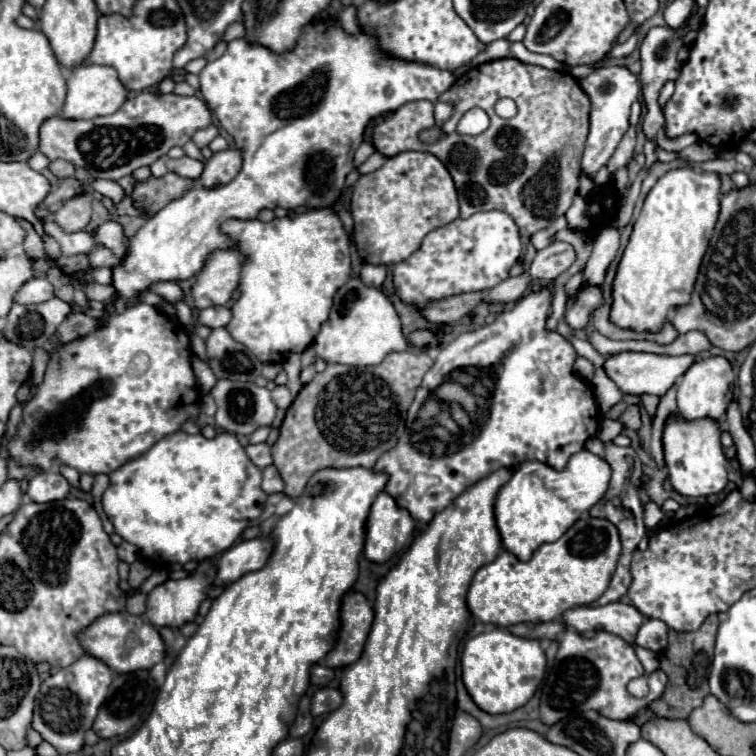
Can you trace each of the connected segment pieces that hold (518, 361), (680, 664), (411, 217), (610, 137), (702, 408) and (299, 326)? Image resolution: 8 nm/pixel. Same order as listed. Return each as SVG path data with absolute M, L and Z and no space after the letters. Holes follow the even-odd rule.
M543 286L539 292L527 292L511 312L499 314L499 318L493 324L487 324L483 328L477 328L473 332L461 334L457 340L449 342L439 354L425 376L415 402L409 408L409 432L403 434L403 438L397 442L395 448L387 450L373 466L373 472L385 472L389 476L385 484L385 492L397 502L399 508L405 508L411 518L423 526L427 526L435 512L441 512L455 500L455 496L463 494L471 484L477 484L491 472L497 472L499 468L517 468L523 462L543 462L555 470L563 470L567 466L567 460L583 450L587 438L595 436L599 430L601 414L593 400L591 386L575 376L573 362L577 358L573 346L559 336L557 332L545 332L545 320L551 308L553 292L549 286ZM465 368L477 368L485 370L487 378L491 378L491 392L487 400L487 416L481 420L481 424L475 424L475 430L467 442L467 446L445 446L441 438L437 436L417 436L413 424L417 420L421 404L429 398L429 394L443 384L445 376L449 376L453 370L465 370Z
M711 614L699 630L695 632L669 632L669 646L665 654L659 658L661 670L667 672L669 684L665 688L665 694L655 700L649 708L655 712L655 716L665 718L689 718L689 714L703 704L703 698L709 694L707 686L707 674L711 666L711 656L715 648L715 632L719 630L719 616Z
M401 152L397 156L387 158L387 162L371 172L361 176L353 186L351 196L351 216L355 222L355 246L363 262L369 264L397 264L407 260L423 242L423 238L435 230L441 228L455 218L459 218L459 198L455 184L451 180L451 174L447 172L445 164L429 154L429 152Z
M605 66L589 74L585 80L581 80L581 88L591 98L591 124L589 124L589 138L585 142L585 152L581 160L581 174L589 180L595 180L597 172L607 166L611 160L615 148L619 146L623 134L629 128L629 108L639 98L641 86L637 78L623 66Z
M707 356L691 364L687 372L677 380L677 412L687 420L709 416L713 420L721 420L725 416L727 406L733 400L733 386L737 376L725 356Z
M331 208L297 214L291 220L287 216L275 218L273 222L227 220L221 228L237 242L235 248L247 256L239 280L241 296L231 308L233 318L227 324L227 330L235 340L245 344L251 352L255 352L255 356L261 362L283 364L291 354L299 354L307 346L311 346L311 342L319 334L321 324L329 316L335 292L351 278L351 254L347 232L339 216Z

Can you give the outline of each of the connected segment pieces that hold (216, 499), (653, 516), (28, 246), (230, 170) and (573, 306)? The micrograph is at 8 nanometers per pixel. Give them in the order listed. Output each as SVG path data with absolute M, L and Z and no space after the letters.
M181 430L173 432L155 442L147 452L111 472L109 480L101 504L103 512L113 522L115 532L123 540L135 544L143 558L161 558L171 564L187 564L229 550L248 526L246 520L259 518L267 502L267 494L261 490L261 470L247 460L245 448L229 432L219 432L215 438Z
M647 504L645 506L645 528L647 528L647 532L649 534L653 534L653 530L655 530L655 526L659 524L659 520L661 518L665 518L665 514L661 512L661 508L657 506L657 504Z
M21 220L21 224L23 224L23 228L27 230L27 234L29 234L29 240L25 240L23 242L23 248L27 250L27 254L33 254L35 258L49 258L47 254L45 254L45 248L43 248L43 240L41 240L41 236L33 230L33 226L29 224L29 222L25 222L25 220Z
M227 148L223 152L213 154L205 162L205 170L199 176L199 184L203 188L217 188L231 182L241 168L241 152L235 148Z
M581 286L579 292L567 302L567 310L565 310L565 320L569 324L571 330L579 330L585 328L591 312L603 302L601 290L597 286Z

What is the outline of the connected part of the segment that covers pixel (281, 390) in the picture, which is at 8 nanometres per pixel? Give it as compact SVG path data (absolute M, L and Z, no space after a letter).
M273 386L273 400L279 408L287 408L291 404L291 394L287 390L287 386Z

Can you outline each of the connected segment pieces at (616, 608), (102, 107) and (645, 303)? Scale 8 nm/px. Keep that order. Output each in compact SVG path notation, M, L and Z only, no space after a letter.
M611 602L605 606L579 606L563 614L561 620L567 620L577 632L605 630L621 636L625 642L633 642L637 630L641 628L645 616L631 604Z
M81 64L71 70L67 76L67 98L63 106L65 118L95 118L95 116L107 116L111 112L117 112L123 106L123 100L127 100L129 92L119 84L119 76L115 76L115 68L103 68L99 64Z
M691 168L671 170L645 198L613 278L609 318L619 328L659 332L667 314L691 302L691 292L719 214L719 176Z

